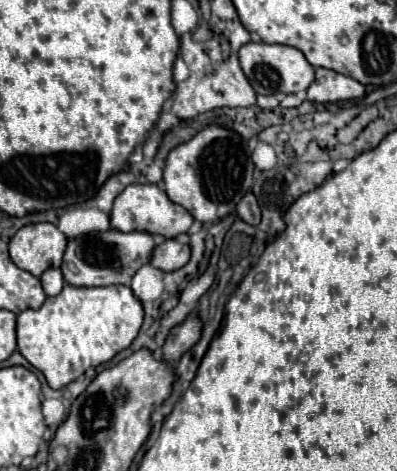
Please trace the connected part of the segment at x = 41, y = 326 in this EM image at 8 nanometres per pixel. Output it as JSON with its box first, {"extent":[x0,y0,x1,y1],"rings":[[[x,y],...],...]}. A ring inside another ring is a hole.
{"extent":[17,284,142,390],"rings":[[[66,284],[58,296],[46,298],[42,308],[17,315],[17,350],[46,376],[50,388],[60,390],[88,368],[106,364],[128,348],[140,332],[142,318],[142,304],[128,286],[76,288]]]}

